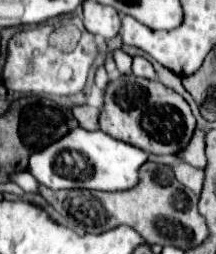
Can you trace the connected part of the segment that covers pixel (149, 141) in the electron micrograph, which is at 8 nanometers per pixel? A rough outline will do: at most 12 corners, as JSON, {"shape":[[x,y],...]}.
{"shape":[[162,82],[104,92],[100,130],[148,154],[190,144],[196,118]]}

